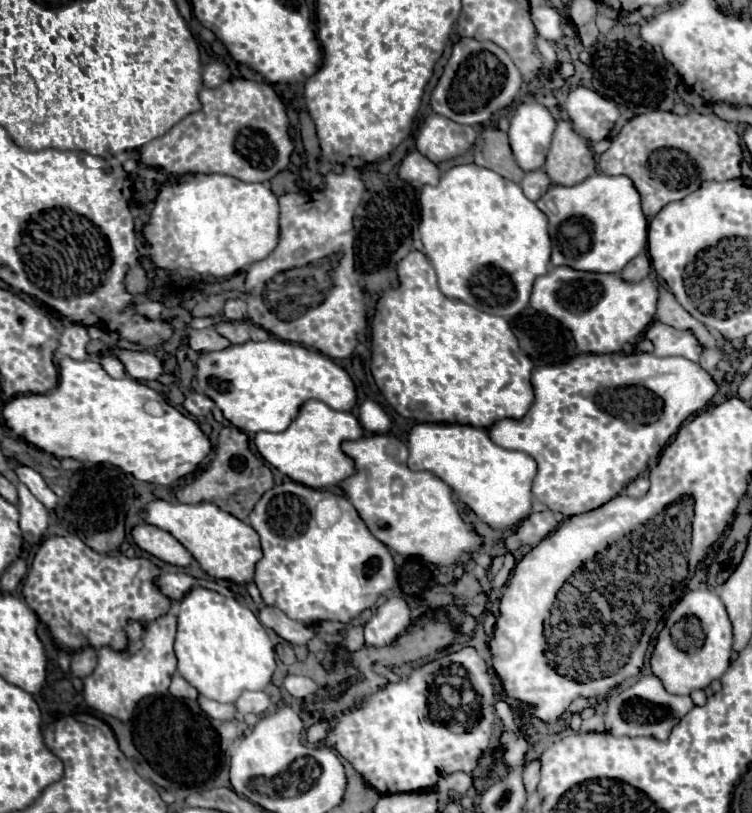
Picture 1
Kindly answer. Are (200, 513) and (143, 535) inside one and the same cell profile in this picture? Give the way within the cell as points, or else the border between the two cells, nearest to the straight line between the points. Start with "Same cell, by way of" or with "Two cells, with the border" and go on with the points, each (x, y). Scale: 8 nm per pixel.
Two cells, with the border (141, 522), (170, 532), (191, 552), (193, 558), (195, 558), (195, 564)

